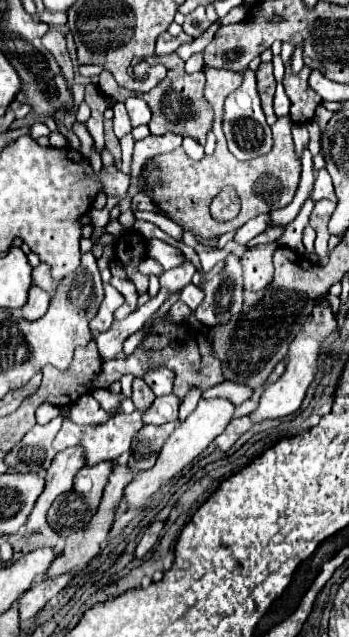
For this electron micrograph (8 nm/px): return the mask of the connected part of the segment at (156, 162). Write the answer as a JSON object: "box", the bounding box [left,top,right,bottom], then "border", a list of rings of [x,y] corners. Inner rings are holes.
{"box":[142,70,300,238],"border":[[[208,70],[206,72],[206,90],[204,96],[206,100],[214,106],[216,112],[216,122],[214,122],[214,134],[218,138],[216,152],[212,156],[204,156],[202,160],[194,162],[186,156],[182,148],[162,154],[158,158],[146,160],[146,166],[142,170],[142,180],[144,180],[144,190],[152,196],[152,200],[184,230],[200,236],[200,238],[214,238],[216,234],[224,234],[228,230],[238,230],[246,220],[258,216],[258,214],[268,214],[270,210],[284,208],[292,202],[294,192],[300,182],[300,158],[294,150],[292,142],[292,122],[290,116],[278,118],[271,126],[273,146],[268,152],[268,156],[260,156],[256,160],[240,162],[236,160],[226,146],[226,140],[222,138],[222,102],[226,94],[236,90],[242,84],[242,74],[230,72],[230,70]],[[224,186],[234,186],[238,190],[238,196],[242,200],[242,210],[240,214],[230,220],[230,222],[216,222],[210,216],[210,202],[212,198],[224,188]]]}

